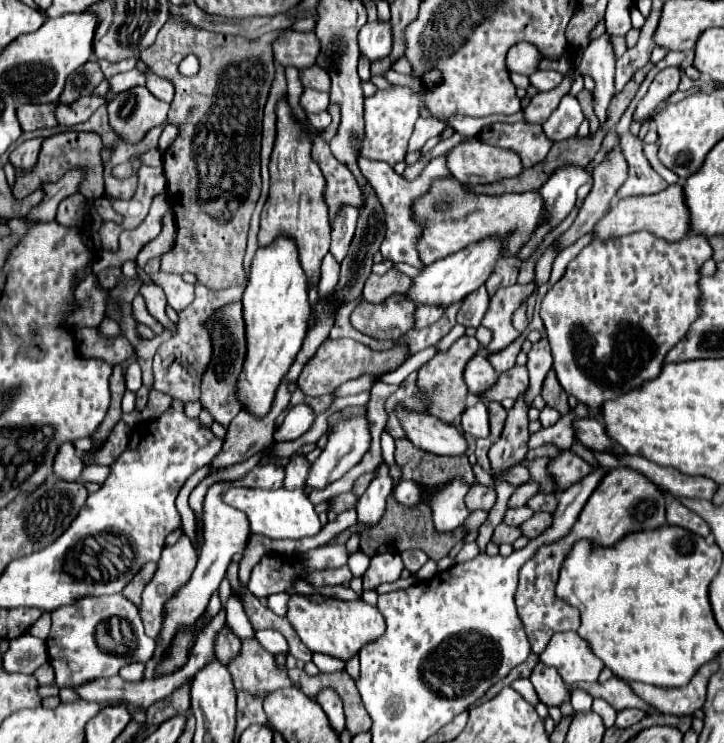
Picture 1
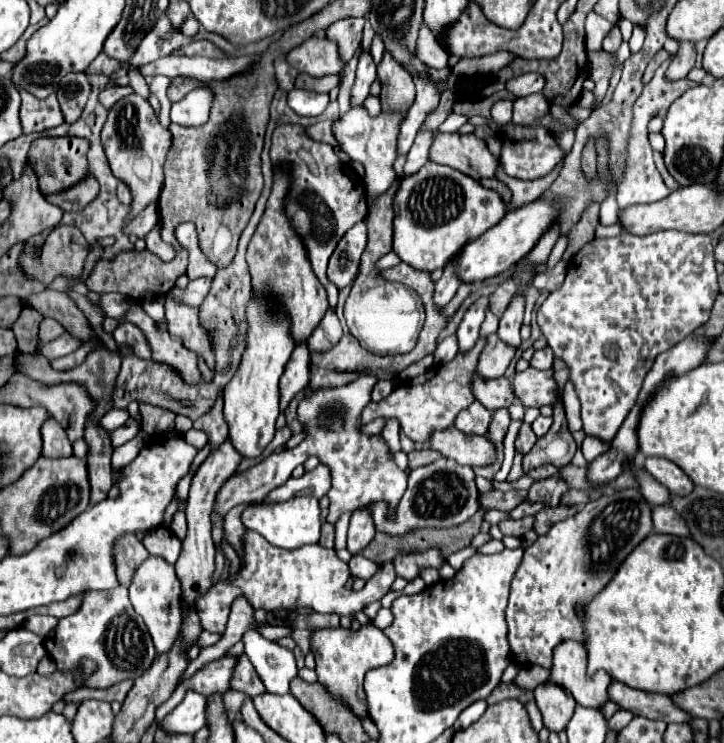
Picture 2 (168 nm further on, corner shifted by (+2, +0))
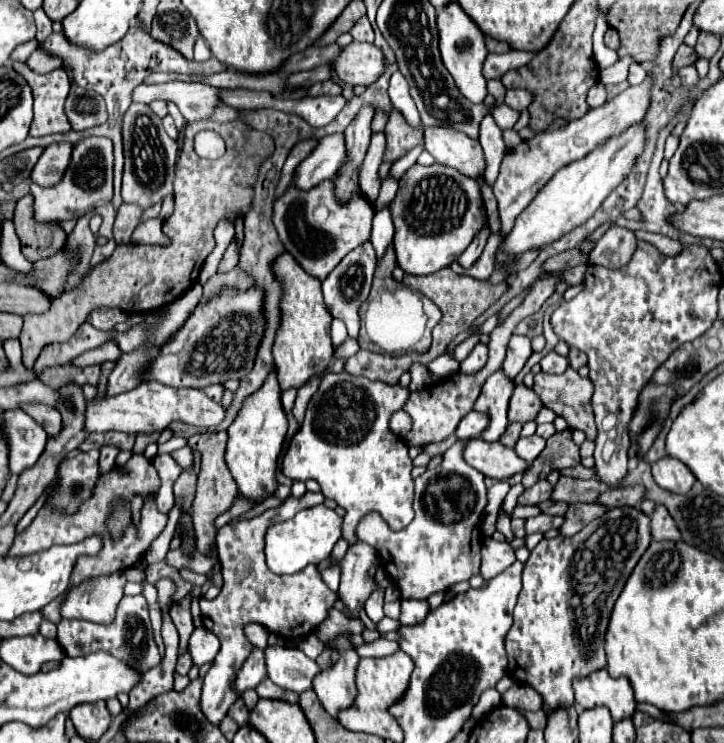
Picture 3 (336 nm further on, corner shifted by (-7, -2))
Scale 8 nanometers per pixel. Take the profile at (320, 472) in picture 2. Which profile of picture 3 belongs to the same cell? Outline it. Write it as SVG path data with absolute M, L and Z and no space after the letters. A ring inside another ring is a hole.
M306 493L302 499L294 499L292 495L278 509L268 509L252 519L238 519L226 523L216 537L218 559L224 575L224 587L214 599L200 599L202 623L208 631L212 631L220 639L220 651L204 677L202 687L202 711L210 719L210 723L220 725L222 717L228 713L230 705L240 697L234 689L236 673L252 653L254 645L244 635L246 623L260 623L268 633L278 633L284 639L298 639L316 631L316 627L328 617L328 609L338 599L338 593L330 591L322 581L320 573L314 565L310 569L302 569L296 575L274 575L266 569L264 559L264 535L266 529L274 523L282 523L292 519L298 511L310 509L324 503L322 493Z

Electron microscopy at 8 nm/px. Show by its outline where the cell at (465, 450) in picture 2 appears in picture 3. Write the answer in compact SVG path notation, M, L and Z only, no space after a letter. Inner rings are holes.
M470 439L464 449L464 459L486 477L504 481L516 473L524 473L530 465L516 455L514 449L502 443L486 443L482 439Z

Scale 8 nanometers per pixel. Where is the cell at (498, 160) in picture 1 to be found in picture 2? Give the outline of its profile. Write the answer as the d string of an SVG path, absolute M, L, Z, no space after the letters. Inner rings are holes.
M435 133L429 159L465 175L469 175L471 169L477 177L495 177L499 167L499 159L489 151L487 143L479 141L475 135L459 133Z

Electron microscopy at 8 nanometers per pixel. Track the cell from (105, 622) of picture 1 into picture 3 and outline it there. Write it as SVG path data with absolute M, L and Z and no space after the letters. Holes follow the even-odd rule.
M124 595L118 605L116 619L112 625L96 625L90 621L78 621L78 619L60 619L58 643L64 647L68 657L78 657L78 655L94 653L94 651L106 651L118 659L130 661L130 665L136 665L136 669L142 669L142 673L146 673L148 669L160 663L160 653L152 639L152 627L150 627L144 595L134 595L134 597Z

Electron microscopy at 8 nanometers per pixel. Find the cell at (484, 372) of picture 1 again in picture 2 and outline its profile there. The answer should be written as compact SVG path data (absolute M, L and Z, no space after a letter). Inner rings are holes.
M473 375L471 391L475 399L485 405L489 411L497 411L501 407L509 407L515 401L513 389L509 379L497 377L497 379L483 379L481 375Z

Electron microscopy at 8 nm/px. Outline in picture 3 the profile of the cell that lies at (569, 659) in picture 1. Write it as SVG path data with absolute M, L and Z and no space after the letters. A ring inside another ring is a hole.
M608 671L590 673L590 677L574 681L574 695L576 705L582 705L580 709L608 707L614 721L632 717L636 711L636 699L630 681L626 677L612 679Z

